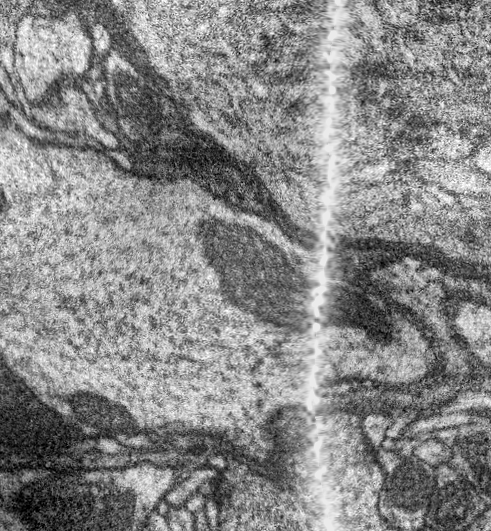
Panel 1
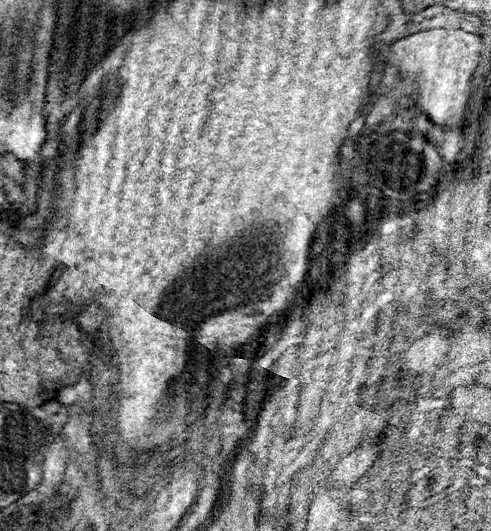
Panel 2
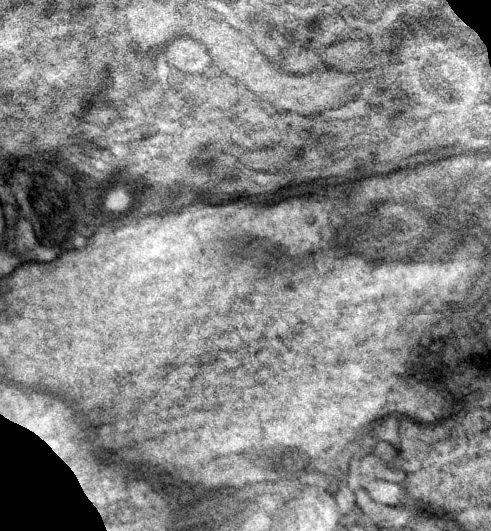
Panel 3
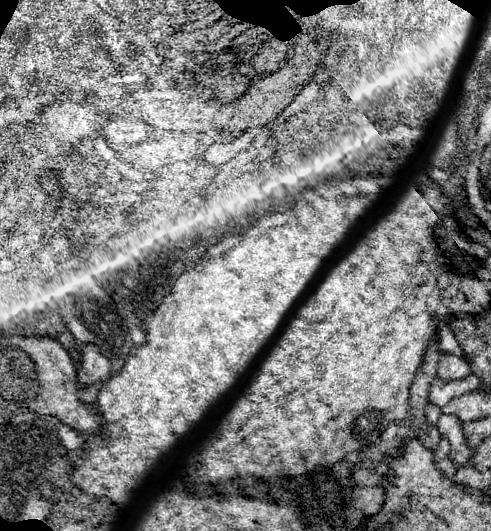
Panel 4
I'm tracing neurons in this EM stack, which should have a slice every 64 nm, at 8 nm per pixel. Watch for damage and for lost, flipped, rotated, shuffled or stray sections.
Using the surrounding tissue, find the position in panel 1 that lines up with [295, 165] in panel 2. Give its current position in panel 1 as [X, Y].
[168, 217]

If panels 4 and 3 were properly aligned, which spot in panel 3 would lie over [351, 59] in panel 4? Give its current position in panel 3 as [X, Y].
[417, 130]

